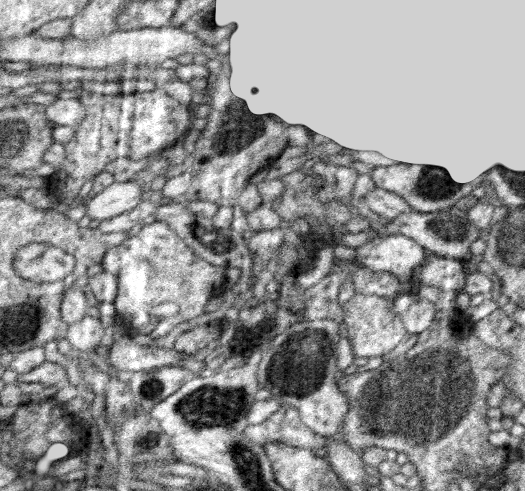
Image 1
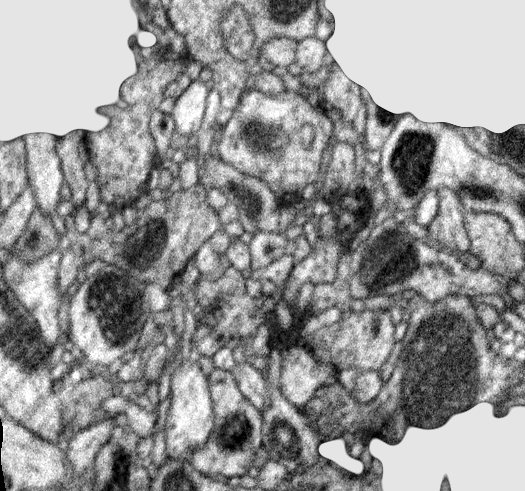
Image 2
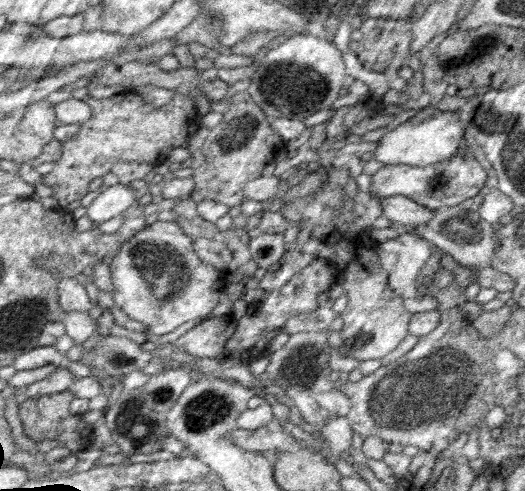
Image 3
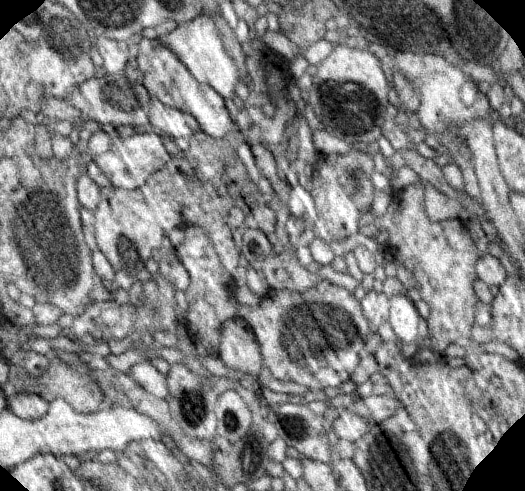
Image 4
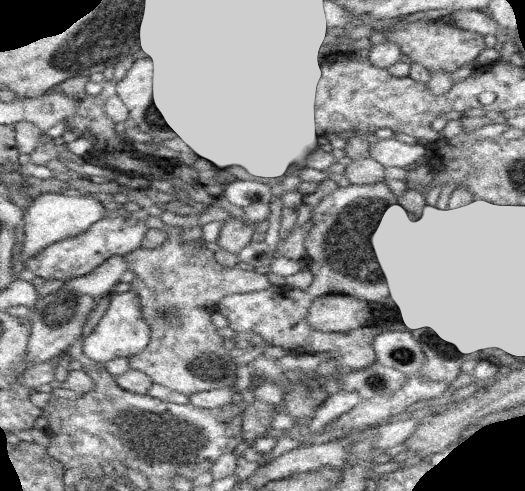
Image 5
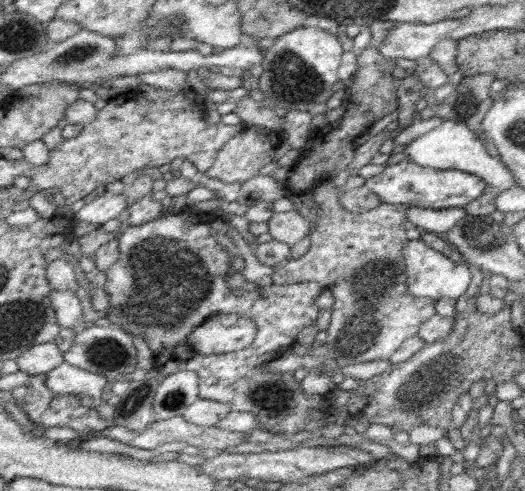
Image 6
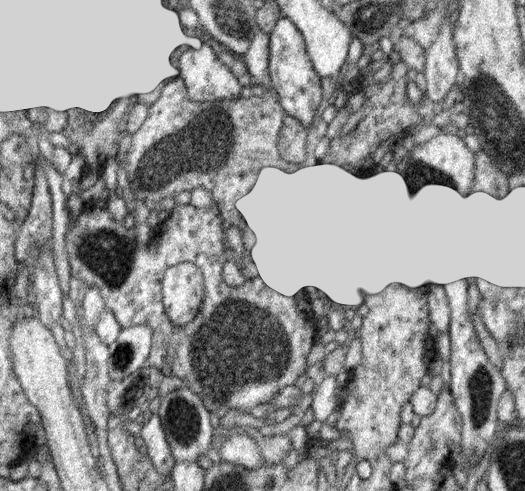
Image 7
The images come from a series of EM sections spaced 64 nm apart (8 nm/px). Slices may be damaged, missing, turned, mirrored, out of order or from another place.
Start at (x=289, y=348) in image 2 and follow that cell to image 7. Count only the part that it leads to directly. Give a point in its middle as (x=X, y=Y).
(x=207, y=79)

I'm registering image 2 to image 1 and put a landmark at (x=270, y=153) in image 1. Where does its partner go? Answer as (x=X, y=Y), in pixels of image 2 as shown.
(x=174, y=272)

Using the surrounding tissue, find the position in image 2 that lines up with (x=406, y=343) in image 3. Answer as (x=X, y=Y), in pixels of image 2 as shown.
(x=387, y=368)

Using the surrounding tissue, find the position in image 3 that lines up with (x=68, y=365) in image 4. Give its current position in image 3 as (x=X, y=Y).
(x=325, y=465)

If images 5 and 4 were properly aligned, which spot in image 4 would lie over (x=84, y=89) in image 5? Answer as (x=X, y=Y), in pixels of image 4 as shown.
(x=323, y=16)

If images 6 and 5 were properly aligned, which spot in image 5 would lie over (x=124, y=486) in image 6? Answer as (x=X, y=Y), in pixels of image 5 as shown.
(x=478, y=420)

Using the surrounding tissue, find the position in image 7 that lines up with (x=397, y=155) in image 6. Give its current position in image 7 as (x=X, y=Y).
(x=330, y=97)

